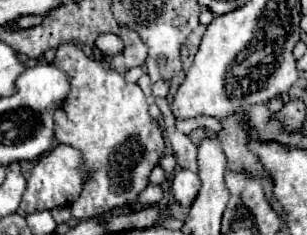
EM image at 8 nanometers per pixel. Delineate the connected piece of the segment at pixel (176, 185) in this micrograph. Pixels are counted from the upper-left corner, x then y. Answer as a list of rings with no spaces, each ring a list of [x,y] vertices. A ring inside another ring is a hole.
[[[180,169],[174,179],[172,179],[172,195],[174,199],[184,205],[184,207],[190,207],[194,197],[198,195],[198,189],[200,189],[200,179],[196,173],[192,171],[186,171],[186,169]]]

